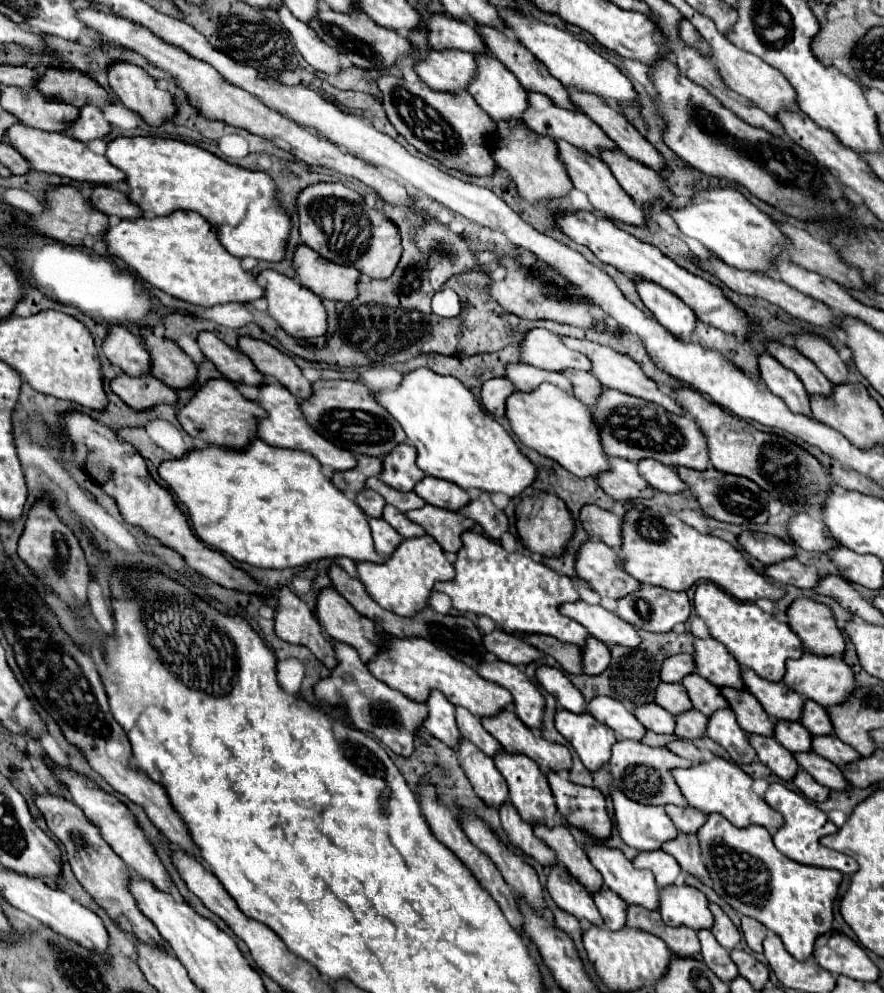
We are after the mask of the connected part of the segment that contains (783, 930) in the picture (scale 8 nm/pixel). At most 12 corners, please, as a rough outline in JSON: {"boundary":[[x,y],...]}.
{"boundary":[[709,814],[713,890],[807,960],[843,874],[797,864],[767,828]]}

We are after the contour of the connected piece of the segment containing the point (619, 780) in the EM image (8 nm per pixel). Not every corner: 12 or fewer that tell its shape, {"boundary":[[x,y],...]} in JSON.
{"boundary":[[613,744],[613,784],[643,804],[687,806],[667,748]]}

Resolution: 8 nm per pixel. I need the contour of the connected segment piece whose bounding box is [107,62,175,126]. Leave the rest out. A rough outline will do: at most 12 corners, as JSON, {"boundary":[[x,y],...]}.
{"boundary":[[115,62],[111,90],[147,124],[175,112],[167,90],[139,66]]}

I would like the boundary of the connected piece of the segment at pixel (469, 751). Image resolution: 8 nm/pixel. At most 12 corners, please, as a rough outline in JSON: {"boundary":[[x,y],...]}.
{"boundary":[[459,740],[461,768],[489,804],[507,800],[507,784],[491,756]]}

